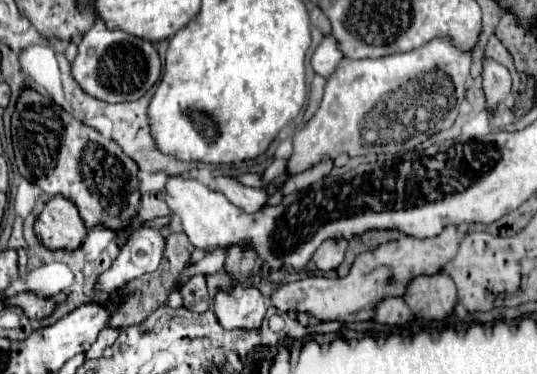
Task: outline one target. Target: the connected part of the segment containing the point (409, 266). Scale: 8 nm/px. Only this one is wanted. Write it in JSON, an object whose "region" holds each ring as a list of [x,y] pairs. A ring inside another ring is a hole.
{"region":[[[447,226],[435,238],[413,238],[401,236],[399,240],[379,244],[373,252],[363,252],[355,258],[351,270],[343,278],[305,278],[299,282],[277,286],[271,294],[271,304],[281,310],[299,310],[309,312],[315,318],[323,320],[341,320],[341,322],[355,322],[355,320],[371,320],[375,304],[387,296],[403,296],[405,286],[411,278],[419,274],[435,274],[439,272],[451,258],[455,258],[459,248],[457,226]]]}

